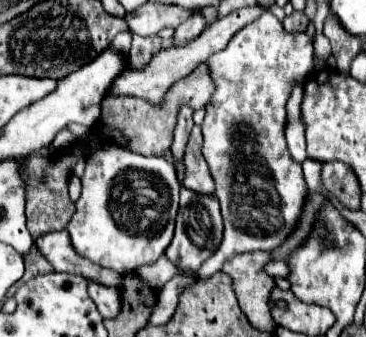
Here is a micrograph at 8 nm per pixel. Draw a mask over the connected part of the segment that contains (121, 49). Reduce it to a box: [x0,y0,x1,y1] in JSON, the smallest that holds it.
[112,31,132,55]

